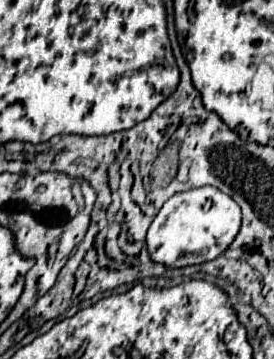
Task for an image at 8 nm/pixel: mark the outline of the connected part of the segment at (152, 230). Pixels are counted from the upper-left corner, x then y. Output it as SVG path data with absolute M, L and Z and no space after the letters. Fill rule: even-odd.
M207 185L173 195L153 219L147 231L151 259L167 267L187 267L219 257L235 239L241 227L239 205L221 189ZM179 209L187 209L183 215ZM199 211L199 213L197 213Z

